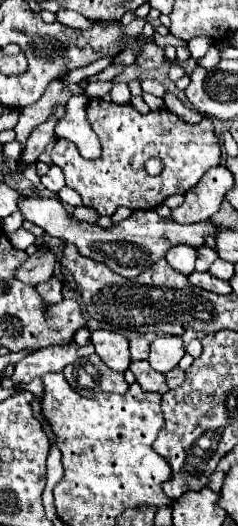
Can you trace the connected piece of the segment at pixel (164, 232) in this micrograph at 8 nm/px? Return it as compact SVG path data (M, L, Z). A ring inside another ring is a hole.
M24 196L18 202L18 210L22 212L24 220L44 228L50 236L76 244L82 256L106 264L124 278L140 276L148 264L164 258L172 246L188 244L192 248L198 248L204 244L204 236L218 232L218 228L212 222L196 222L182 226L174 220L160 218L156 210L136 210L128 220L122 220L114 228L102 228L96 224L80 222L74 216L70 216L58 198L42 198L42 196Z

